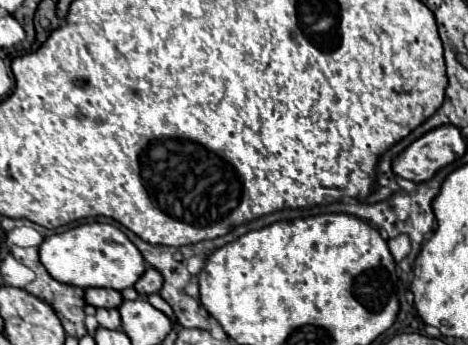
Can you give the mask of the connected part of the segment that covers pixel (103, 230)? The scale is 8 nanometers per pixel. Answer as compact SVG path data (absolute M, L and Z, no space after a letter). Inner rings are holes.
M83 223L63 233L55 233L43 239L39 247L41 263L49 271L49 275L61 283L77 285L77 287L113 287L123 291L141 277L145 271L145 259L139 249L129 241L129 237L111 223Z

